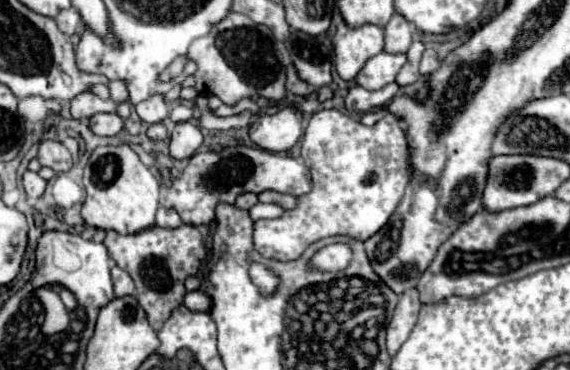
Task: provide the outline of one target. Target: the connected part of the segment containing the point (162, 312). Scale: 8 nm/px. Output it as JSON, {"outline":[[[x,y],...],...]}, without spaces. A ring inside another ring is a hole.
{"outline":[[[183,224],[176,229],[151,226],[139,234],[139,240],[123,240],[121,234],[107,230],[103,244],[107,246],[107,252],[115,260],[115,264],[127,270],[129,276],[133,278],[137,288],[135,298],[147,312],[153,330],[159,330],[171,316],[171,312],[183,304],[185,298],[183,282],[187,276],[197,274],[199,264],[207,254],[203,236],[197,227],[189,224]]]}

